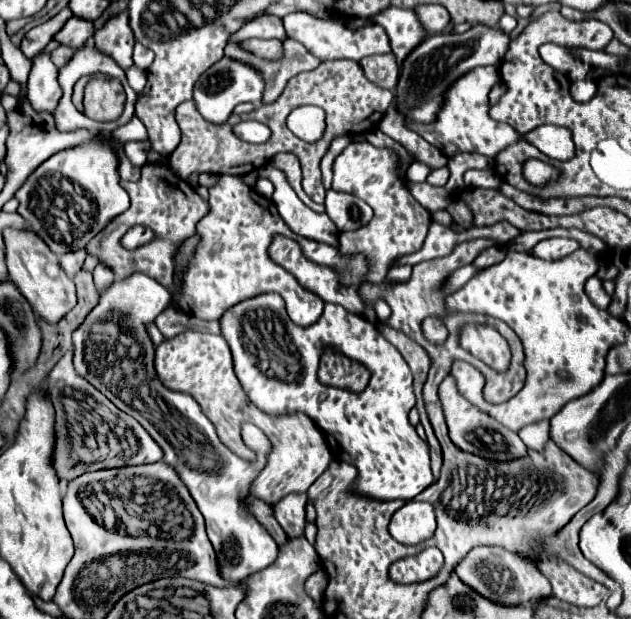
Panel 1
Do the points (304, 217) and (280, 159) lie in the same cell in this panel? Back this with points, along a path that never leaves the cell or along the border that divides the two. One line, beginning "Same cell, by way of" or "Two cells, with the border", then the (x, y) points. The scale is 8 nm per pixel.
Two cells, with the border (270, 163), (287, 175), (287, 180), (297, 193), (297, 196), (311, 210), (325, 213)

